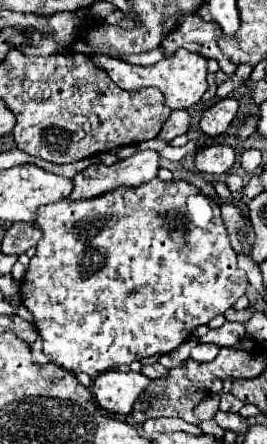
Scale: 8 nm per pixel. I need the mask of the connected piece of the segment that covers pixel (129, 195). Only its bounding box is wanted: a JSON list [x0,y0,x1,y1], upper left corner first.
[21,177,249,377]

